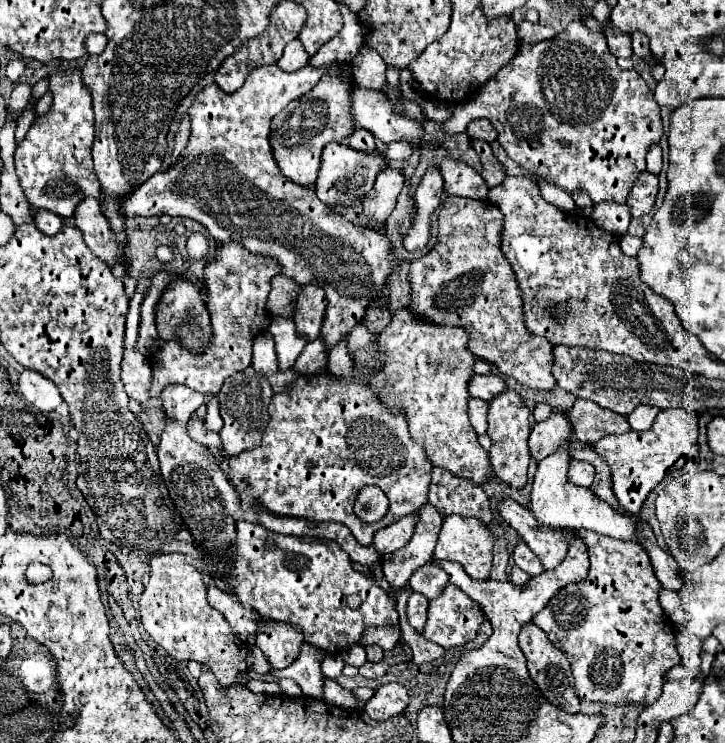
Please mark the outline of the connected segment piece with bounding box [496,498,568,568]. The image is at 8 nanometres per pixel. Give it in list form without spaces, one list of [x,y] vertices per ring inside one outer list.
[[[506,498],[496,504],[496,514],[502,516],[518,536],[530,546],[530,550],[540,558],[544,568],[556,568],[566,556],[566,542],[558,528],[542,528],[534,520],[528,508],[520,506],[516,500]]]

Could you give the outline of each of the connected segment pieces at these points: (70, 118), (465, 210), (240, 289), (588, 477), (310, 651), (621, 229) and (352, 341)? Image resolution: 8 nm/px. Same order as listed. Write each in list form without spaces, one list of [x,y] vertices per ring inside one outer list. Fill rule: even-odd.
[[[80,68],[56,70],[48,76],[48,80],[52,106],[46,116],[40,116],[32,122],[26,138],[16,146],[16,174],[34,210],[50,210],[62,218],[70,218],[84,198],[96,198],[100,204],[104,200],[92,170],[90,154],[94,140],[92,96],[82,82]]]
[[[446,196],[440,216],[438,216],[438,240],[434,248],[412,262],[410,266],[410,284],[412,284],[412,304],[418,314],[434,318],[446,326],[462,326],[468,332],[468,350],[482,360],[488,360],[498,366],[500,372],[512,376],[524,386],[538,390],[552,390],[556,386],[550,368],[552,368],[552,346],[546,338],[532,336],[524,326],[522,298],[514,278],[514,270],[502,254],[502,228],[504,216],[496,204],[490,200],[474,200],[460,196]]]
[[[236,242],[218,244],[218,254],[212,264],[204,270],[206,306],[210,310],[214,338],[206,352],[192,354],[188,350],[170,350],[166,342],[152,358],[152,388],[150,396],[160,396],[168,384],[184,384],[200,394],[218,394],[222,382],[250,366],[252,362],[252,340],[256,334],[268,330],[270,314],[266,312],[266,296],[270,292],[270,278],[276,276],[280,266],[275,260],[254,256]]]
[[[570,460],[570,482],[576,486],[590,488],[594,482],[592,474],[592,464],[590,462],[580,462],[580,460]]]
[[[304,642],[302,652],[289,667],[282,670],[272,670],[275,678],[288,678],[302,688],[302,692],[310,698],[322,698],[324,675],[320,665],[326,652],[318,650],[316,646],[310,646]]]
[[[602,202],[594,208],[592,220],[598,222],[604,230],[622,236],[628,230],[630,224],[630,210],[626,204],[614,204],[614,202]]]
[[[354,328],[350,334],[348,334],[348,354],[352,356],[354,352],[358,352],[360,348],[368,346],[372,340],[374,340],[374,332],[368,332],[368,328]]]

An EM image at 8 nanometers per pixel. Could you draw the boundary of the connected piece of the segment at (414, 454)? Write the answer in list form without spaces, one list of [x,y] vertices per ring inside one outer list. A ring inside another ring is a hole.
[[[358,368],[354,370],[354,380],[332,375],[326,370],[314,376],[298,376],[294,382],[294,390],[290,390],[290,394],[274,394],[268,412],[270,412],[270,422],[262,434],[260,446],[228,460],[228,476],[240,494],[242,510],[252,508],[254,502],[260,502],[274,514],[282,516],[300,516],[312,522],[330,522],[330,520],[342,522],[350,528],[352,536],[362,546],[370,546],[372,536],[380,528],[386,528],[392,522],[396,522],[396,508],[400,520],[428,502],[430,464],[426,462],[426,454],[422,454],[422,450],[414,446],[414,440],[410,438],[402,414],[396,416],[382,410],[382,404],[378,404],[378,398],[374,398],[372,390],[366,386]],[[242,478],[248,480],[250,488],[242,484]],[[368,484],[382,488],[382,492],[390,500],[386,516],[374,524],[362,522],[352,510],[360,488]]]

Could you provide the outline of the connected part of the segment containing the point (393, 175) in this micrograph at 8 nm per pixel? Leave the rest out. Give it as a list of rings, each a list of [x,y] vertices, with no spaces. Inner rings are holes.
[[[388,166],[376,176],[370,194],[354,208],[344,208],[344,206],[332,206],[332,208],[336,208],[340,214],[348,216],[350,220],[354,220],[354,224],[360,226],[368,226],[366,218],[376,218],[380,224],[384,224],[396,206],[396,198],[402,186],[404,186],[404,174],[398,168]],[[358,212],[362,212],[362,216],[358,216]]]

